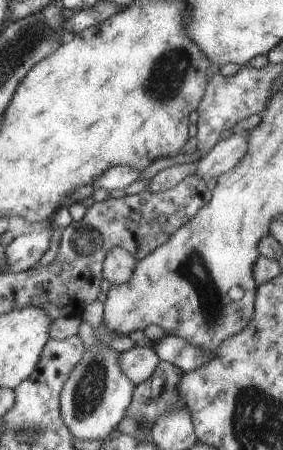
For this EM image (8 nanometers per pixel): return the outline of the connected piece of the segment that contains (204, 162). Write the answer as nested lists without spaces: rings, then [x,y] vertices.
[[[236,131],[228,138],[218,141],[212,150],[208,150],[197,161],[194,175],[205,182],[232,169],[246,151],[246,131]]]

